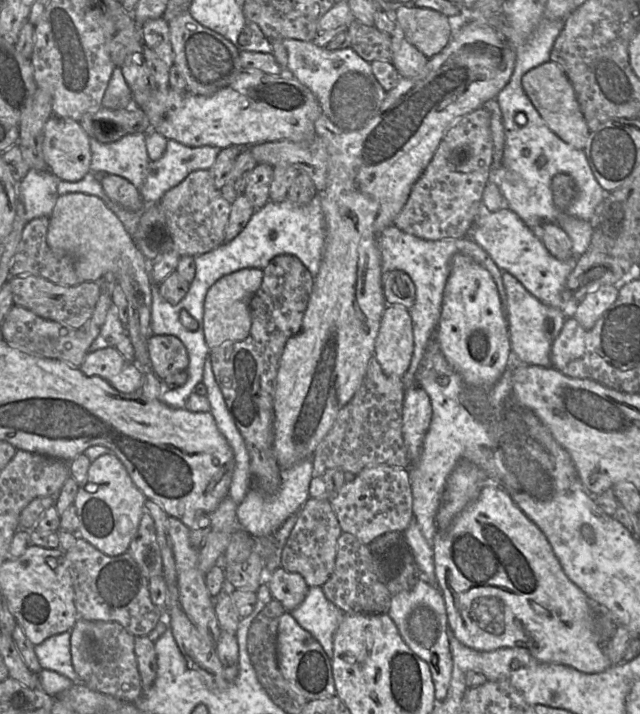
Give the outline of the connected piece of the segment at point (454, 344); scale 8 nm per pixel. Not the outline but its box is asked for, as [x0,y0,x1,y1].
[435,253,513,385]

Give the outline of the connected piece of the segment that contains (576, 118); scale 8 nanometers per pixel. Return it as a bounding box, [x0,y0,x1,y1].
[522,61,591,150]

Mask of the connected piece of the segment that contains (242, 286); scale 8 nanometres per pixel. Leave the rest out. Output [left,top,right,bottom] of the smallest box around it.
[203,268,263,349]

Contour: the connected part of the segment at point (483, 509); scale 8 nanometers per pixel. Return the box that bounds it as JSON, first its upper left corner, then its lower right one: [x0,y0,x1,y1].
[432,485,618,673]

